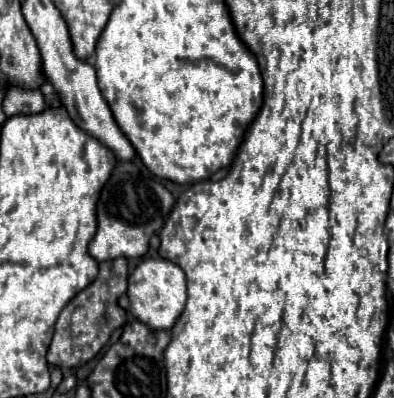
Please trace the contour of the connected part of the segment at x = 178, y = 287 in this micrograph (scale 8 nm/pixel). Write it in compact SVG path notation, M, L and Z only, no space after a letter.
M144 258L128 278L128 298L132 316L156 330L170 330L186 304L184 270L164 258Z

